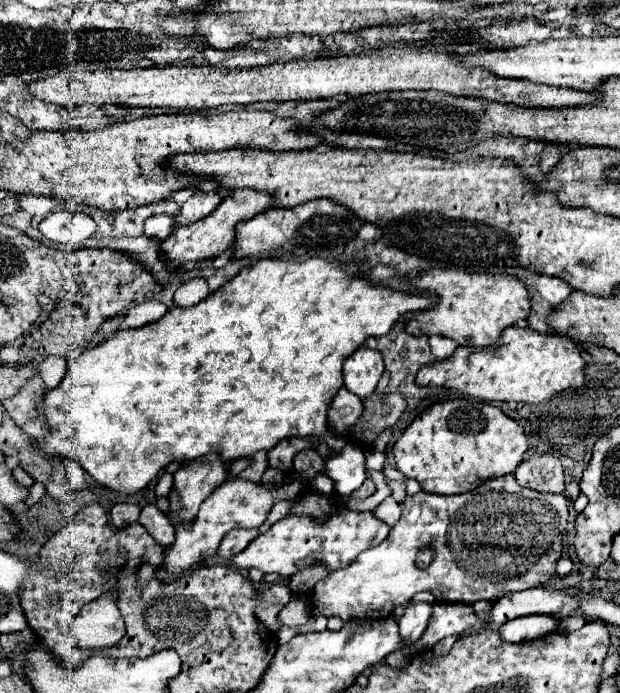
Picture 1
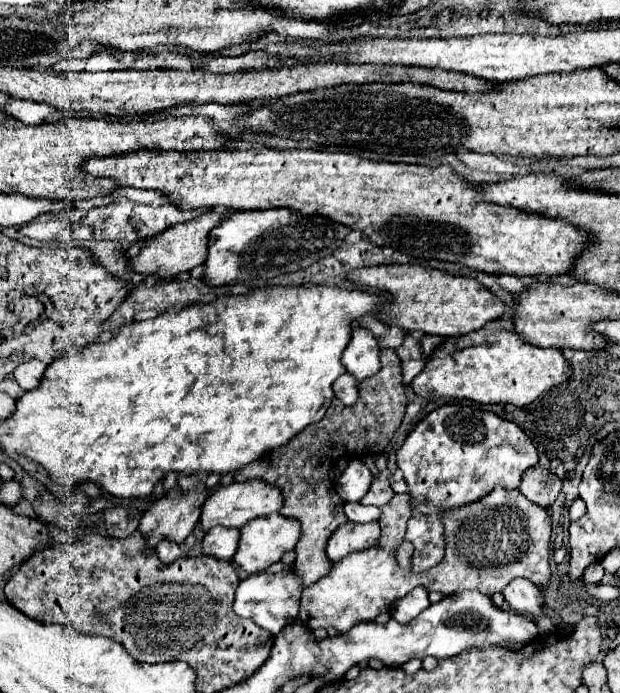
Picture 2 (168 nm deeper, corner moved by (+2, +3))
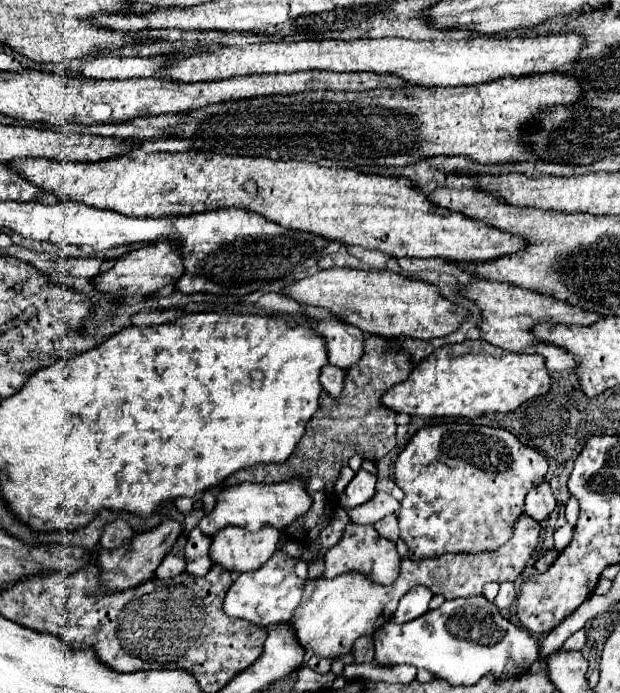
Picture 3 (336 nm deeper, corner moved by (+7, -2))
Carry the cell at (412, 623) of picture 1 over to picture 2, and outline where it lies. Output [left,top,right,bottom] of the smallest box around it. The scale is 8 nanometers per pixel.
[392,588,430,624]

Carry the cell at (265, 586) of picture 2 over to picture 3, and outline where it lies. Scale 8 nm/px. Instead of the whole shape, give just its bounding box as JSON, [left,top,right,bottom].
[223,551,304,629]

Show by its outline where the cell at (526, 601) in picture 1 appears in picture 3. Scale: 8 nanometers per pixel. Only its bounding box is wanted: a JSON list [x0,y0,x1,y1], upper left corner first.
[495,583,517,609]

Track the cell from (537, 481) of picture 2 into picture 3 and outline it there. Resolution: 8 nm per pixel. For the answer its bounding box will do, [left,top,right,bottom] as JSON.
[525,483,555,521]

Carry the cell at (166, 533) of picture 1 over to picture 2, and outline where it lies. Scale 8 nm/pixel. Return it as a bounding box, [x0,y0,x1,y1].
[156,540,184,564]

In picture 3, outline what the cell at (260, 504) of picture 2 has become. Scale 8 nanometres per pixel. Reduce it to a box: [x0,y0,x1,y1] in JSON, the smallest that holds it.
[199,481,312,535]

